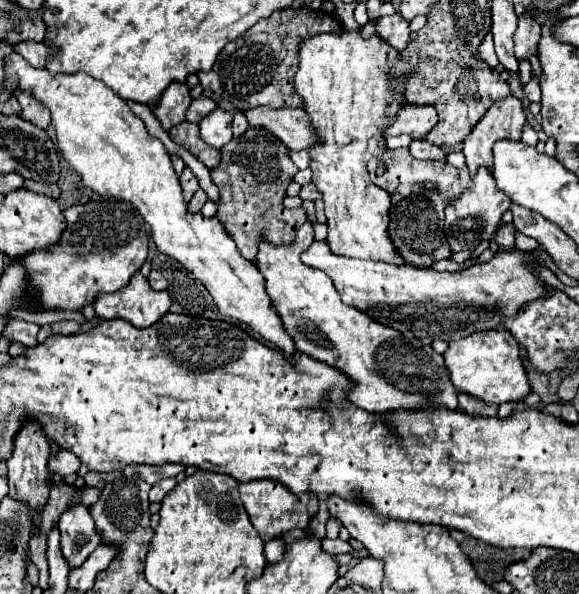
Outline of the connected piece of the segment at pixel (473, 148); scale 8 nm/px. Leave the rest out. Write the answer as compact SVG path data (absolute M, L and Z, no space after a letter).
M513 94L507 98L497 100L485 116L475 124L469 136L463 142L463 154L467 158L467 168L471 176L477 172L479 166L491 168L493 164L493 142L501 138L521 138L521 128L525 124L525 112L519 98Z

